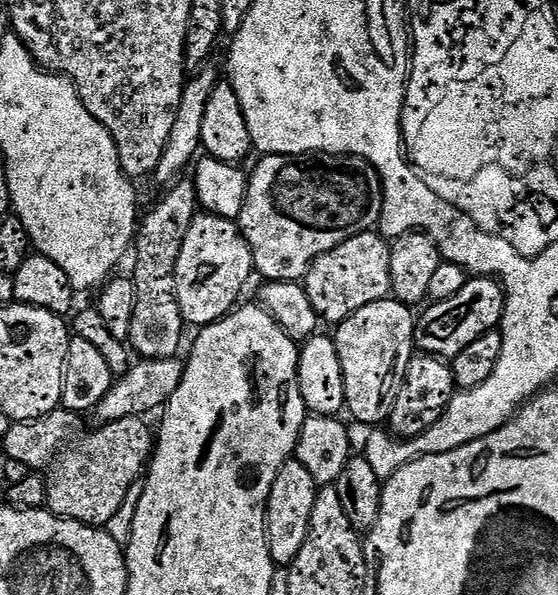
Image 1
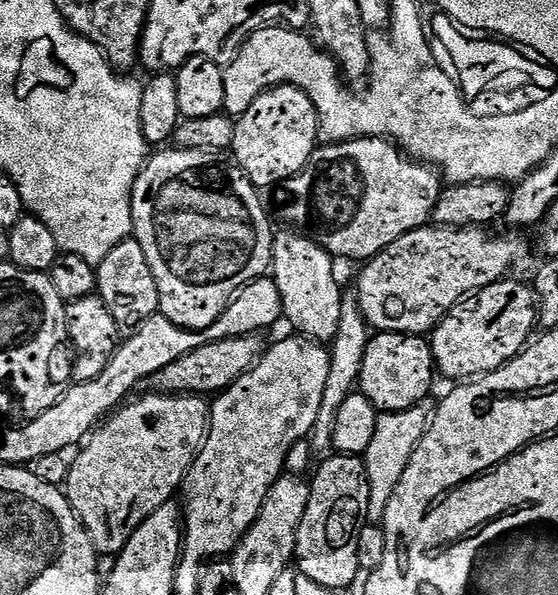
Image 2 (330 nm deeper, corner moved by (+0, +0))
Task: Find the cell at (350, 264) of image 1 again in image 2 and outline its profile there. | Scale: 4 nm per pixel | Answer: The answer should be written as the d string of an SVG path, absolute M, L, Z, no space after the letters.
M425 226L416 228L410 234L398 238L386 250L372 257L363 265L360 281L356 284L354 297L360 305L360 312L367 321L369 329L377 333L407 332L409 334L428 334L448 317L448 312L463 304L469 296L475 296L486 286L505 279L516 260L520 248L504 236L491 236L491 231L478 228L441 228Z

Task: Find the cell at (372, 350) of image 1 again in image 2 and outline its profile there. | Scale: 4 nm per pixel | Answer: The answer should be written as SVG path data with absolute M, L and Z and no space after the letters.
M382 332L373 335L368 341L358 377L358 388L381 413L405 412L408 408L425 403L424 399L432 388L432 372L434 376L432 346L423 335Z

